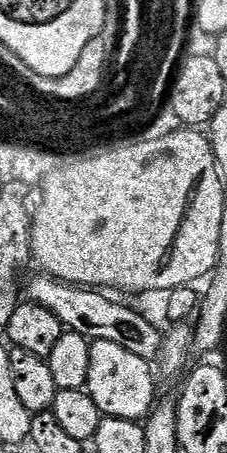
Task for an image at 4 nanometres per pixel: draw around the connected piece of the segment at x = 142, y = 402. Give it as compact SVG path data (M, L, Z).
M94 341L89 353L89 375L85 390L106 418L146 420L157 403L155 375L151 367L148 360L137 357L137 353L129 353L129 349L121 345L113 345L113 341Z

